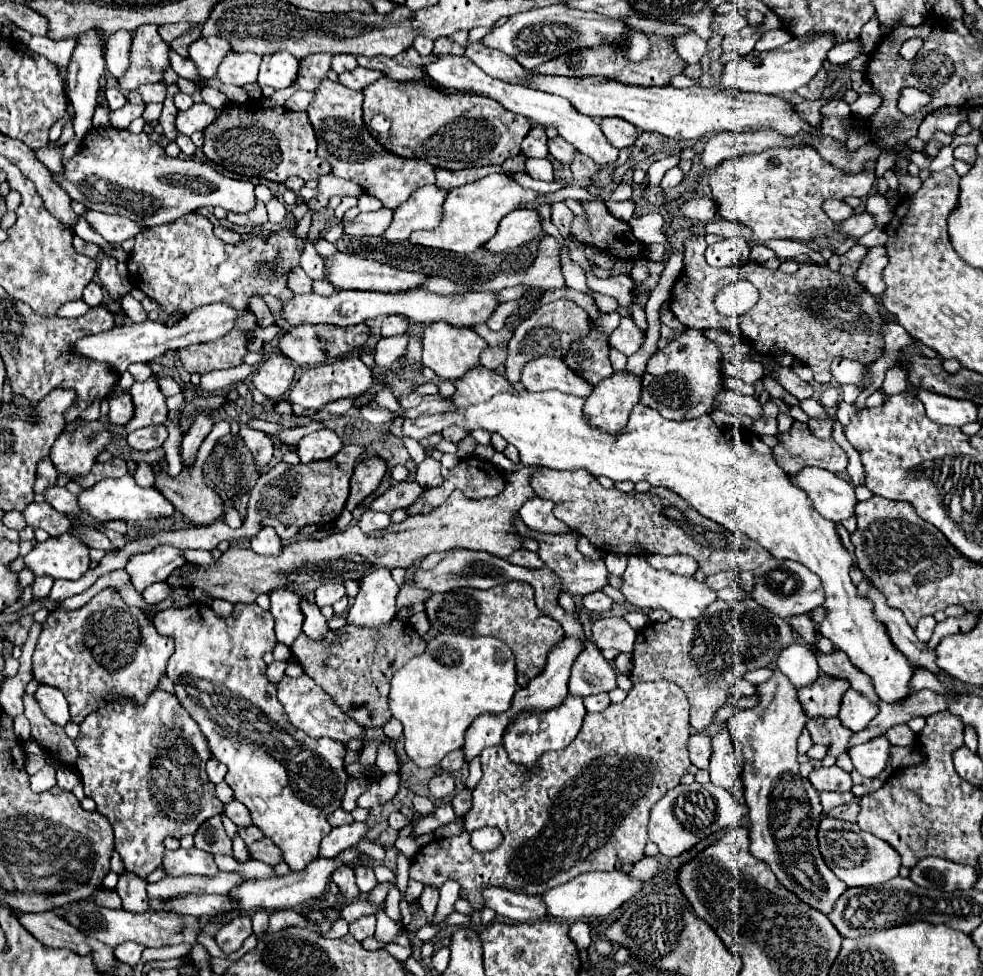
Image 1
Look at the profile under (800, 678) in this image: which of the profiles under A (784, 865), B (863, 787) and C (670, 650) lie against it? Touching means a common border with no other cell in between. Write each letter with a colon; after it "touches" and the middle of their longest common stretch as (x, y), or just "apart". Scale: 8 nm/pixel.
A: touches (786, 676)
B: apart
C: touches (782, 650)

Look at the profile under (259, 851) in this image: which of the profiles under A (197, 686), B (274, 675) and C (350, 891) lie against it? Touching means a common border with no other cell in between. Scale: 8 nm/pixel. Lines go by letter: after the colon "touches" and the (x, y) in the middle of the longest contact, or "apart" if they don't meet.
A: touches (276, 845)
B: apart
C: apart

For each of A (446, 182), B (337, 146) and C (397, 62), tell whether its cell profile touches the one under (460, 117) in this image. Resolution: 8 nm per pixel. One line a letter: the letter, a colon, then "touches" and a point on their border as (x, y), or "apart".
A: touches (468, 168)
B: touches (402, 155)
C: touches (402, 80)

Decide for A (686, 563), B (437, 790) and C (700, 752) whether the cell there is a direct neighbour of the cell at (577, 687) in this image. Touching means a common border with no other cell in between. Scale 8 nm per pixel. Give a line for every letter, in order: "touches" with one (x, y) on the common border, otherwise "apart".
A: apart
B: apart
C: apart

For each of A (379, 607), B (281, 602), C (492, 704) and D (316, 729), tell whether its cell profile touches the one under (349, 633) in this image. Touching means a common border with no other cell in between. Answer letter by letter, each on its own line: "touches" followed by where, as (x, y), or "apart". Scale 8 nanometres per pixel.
A: touches (370, 629)
B: touches (295, 639)
C: touches (395, 673)
D: touches (333, 701)

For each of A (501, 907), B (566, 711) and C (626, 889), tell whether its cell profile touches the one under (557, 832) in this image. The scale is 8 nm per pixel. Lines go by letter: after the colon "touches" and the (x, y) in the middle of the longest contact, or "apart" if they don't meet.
A: touches (504, 888)
B: touches (559, 750)
C: touches (577, 875)

